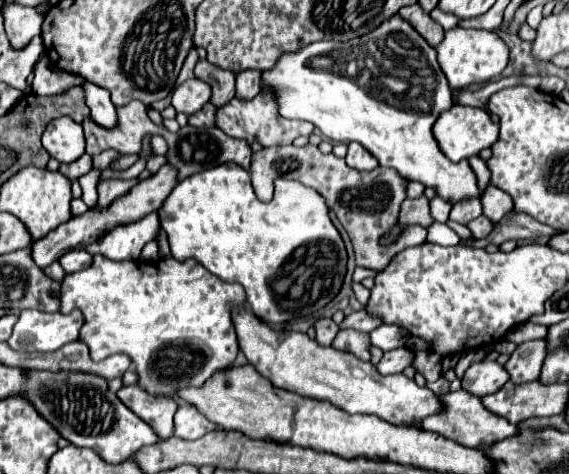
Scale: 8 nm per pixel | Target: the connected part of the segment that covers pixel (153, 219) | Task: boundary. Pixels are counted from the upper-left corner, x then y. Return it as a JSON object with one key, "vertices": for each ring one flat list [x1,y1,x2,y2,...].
{"vertices":[[153,212,135,224,119,226,107,232,103,240,87,246,85,250,89,250,91,254,101,254,109,260,137,260,141,248,157,236,155,234,157,230,159,230,159,216,157,212]]}

